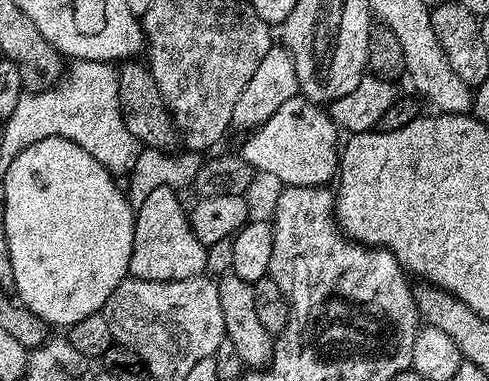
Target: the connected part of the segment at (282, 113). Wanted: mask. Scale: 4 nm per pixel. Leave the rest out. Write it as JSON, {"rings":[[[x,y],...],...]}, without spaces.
{"rings":[[[303,97],[286,101],[278,113],[270,116],[245,138],[248,140],[238,147],[239,155],[257,172],[274,173],[284,185],[290,187],[323,187],[331,184],[338,175],[341,157],[338,148],[342,139],[336,136],[338,124],[335,118],[324,111],[327,110]]]}

